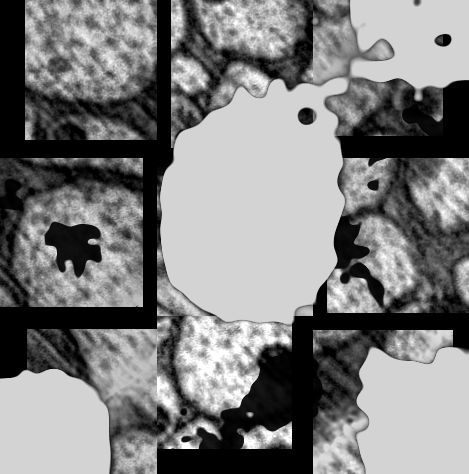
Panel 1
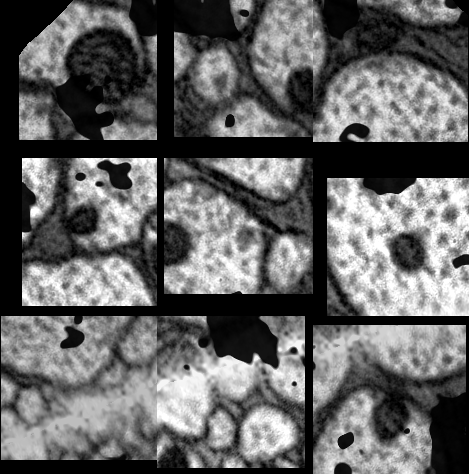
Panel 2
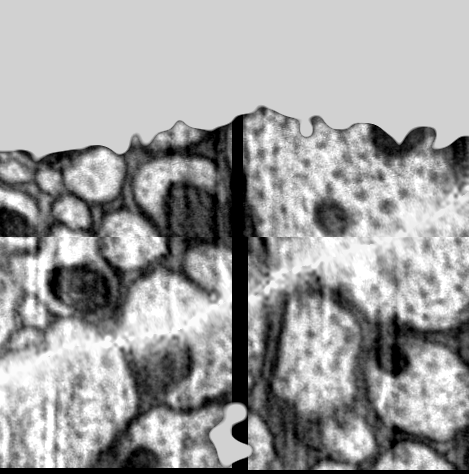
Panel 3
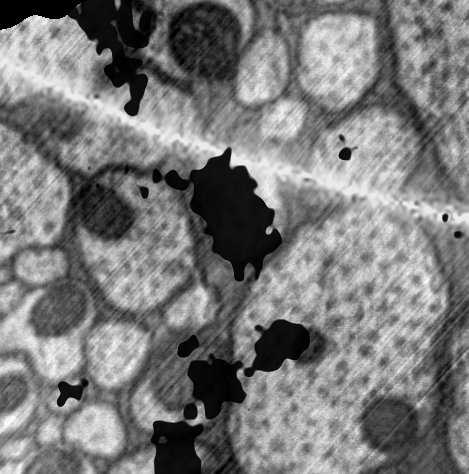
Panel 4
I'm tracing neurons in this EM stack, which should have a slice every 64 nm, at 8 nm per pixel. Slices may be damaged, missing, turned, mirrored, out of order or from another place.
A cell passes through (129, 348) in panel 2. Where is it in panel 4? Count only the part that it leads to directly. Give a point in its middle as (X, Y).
(33, 267)

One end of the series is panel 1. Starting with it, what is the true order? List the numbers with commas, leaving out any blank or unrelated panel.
1, 4, 3, 2

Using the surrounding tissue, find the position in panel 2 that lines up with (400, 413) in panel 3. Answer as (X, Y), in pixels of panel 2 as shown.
(264, 46)

